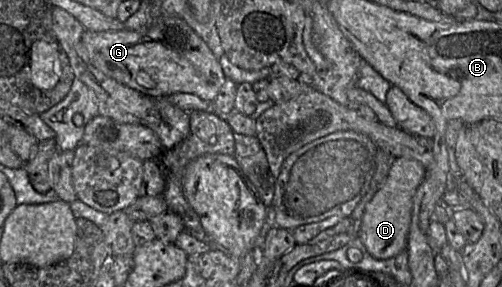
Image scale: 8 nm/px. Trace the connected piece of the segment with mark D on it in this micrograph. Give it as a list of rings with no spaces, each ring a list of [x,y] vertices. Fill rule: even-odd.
[[[396,158],[385,182],[365,206],[358,238],[366,251],[375,259],[390,259],[406,250],[412,222],[414,196],[425,176],[426,169],[419,161]]]

